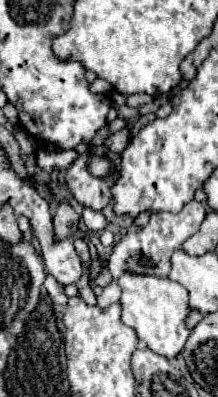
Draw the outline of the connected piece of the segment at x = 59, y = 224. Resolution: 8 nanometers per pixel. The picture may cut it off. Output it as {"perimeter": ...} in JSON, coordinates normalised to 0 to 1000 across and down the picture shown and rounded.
{"perimeter":[[[280,509],[243,539],[252,605],[326,599],[353,584],[353,564],[362,564],[362,539],[307,509]]]}

